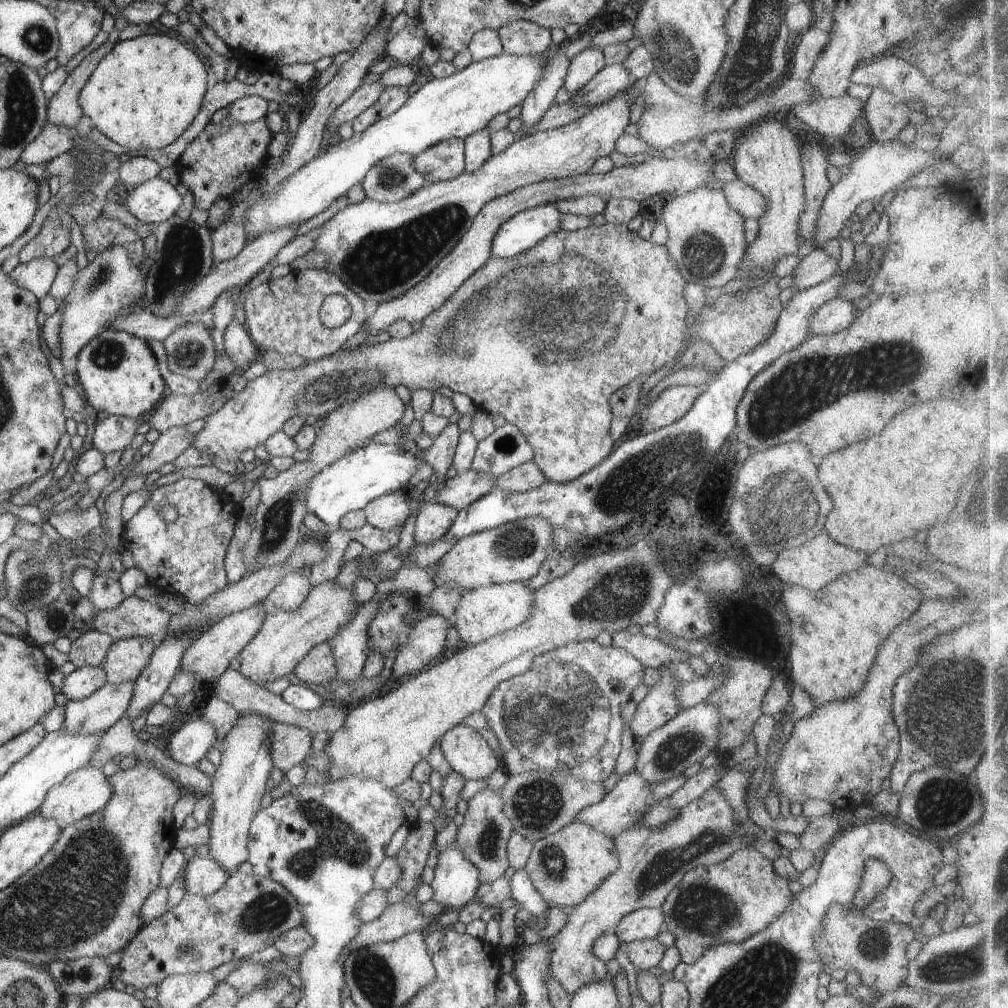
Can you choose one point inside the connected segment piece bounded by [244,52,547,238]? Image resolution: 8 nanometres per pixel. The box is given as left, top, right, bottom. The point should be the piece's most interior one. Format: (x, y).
(455, 107)

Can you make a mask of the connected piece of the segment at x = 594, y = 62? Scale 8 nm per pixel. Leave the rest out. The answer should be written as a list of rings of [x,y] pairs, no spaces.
[[[592,45],[571,59],[563,86],[574,96],[593,76],[606,66],[603,48]]]

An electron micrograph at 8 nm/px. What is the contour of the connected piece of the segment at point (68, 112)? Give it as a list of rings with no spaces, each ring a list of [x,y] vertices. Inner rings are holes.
[[[108,41],[103,45],[100,44],[69,73],[66,82],[54,94],[48,104],[48,123],[64,125],[74,130],[78,121],[84,116],[79,103],[80,91],[88,82],[88,78],[96,66],[113,49],[115,44]]]

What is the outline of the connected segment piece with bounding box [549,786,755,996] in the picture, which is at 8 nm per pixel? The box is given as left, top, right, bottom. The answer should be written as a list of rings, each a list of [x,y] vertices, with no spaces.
[[[714,786],[710,787],[706,792],[703,792],[703,795],[691,802],[687,807],[681,808],[677,815],[669,820],[663,825],[658,825],[654,828],[648,827],[634,827],[629,831],[622,832],[621,835],[618,835],[613,843],[615,844],[615,851],[620,856],[618,868],[610,875],[600,886],[590,895],[587,896],[583,901],[581,901],[574,908],[572,915],[569,915],[567,924],[556,932],[553,937],[551,937],[551,943],[553,944],[553,951],[551,952],[551,968],[549,970],[552,977],[554,977],[562,985],[562,988],[574,996],[578,989],[581,989],[584,986],[588,986],[590,983],[605,979],[606,977],[610,978],[605,961],[601,961],[593,952],[592,945],[593,942],[602,935],[608,935],[616,932],[616,925],[619,923],[619,920],[622,920],[623,916],[638,910],[639,908],[650,907],[650,908],[661,908],[664,904],[665,898],[672,892],[674,887],[678,886],[678,883],[682,880],[682,877],[686,874],[686,871],[692,870],[696,867],[705,867],[708,865],[718,864],[720,861],[726,860],[729,856],[732,856],[737,850],[742,850],[746,847],[753,847],[753,842],[755,841],[754,835],[750,834],[747,828],[744,828],[742,823],[739,820],[736,820],[736,812],[734,808],[730,805],[730,802],[724,797],[724,794]]]

